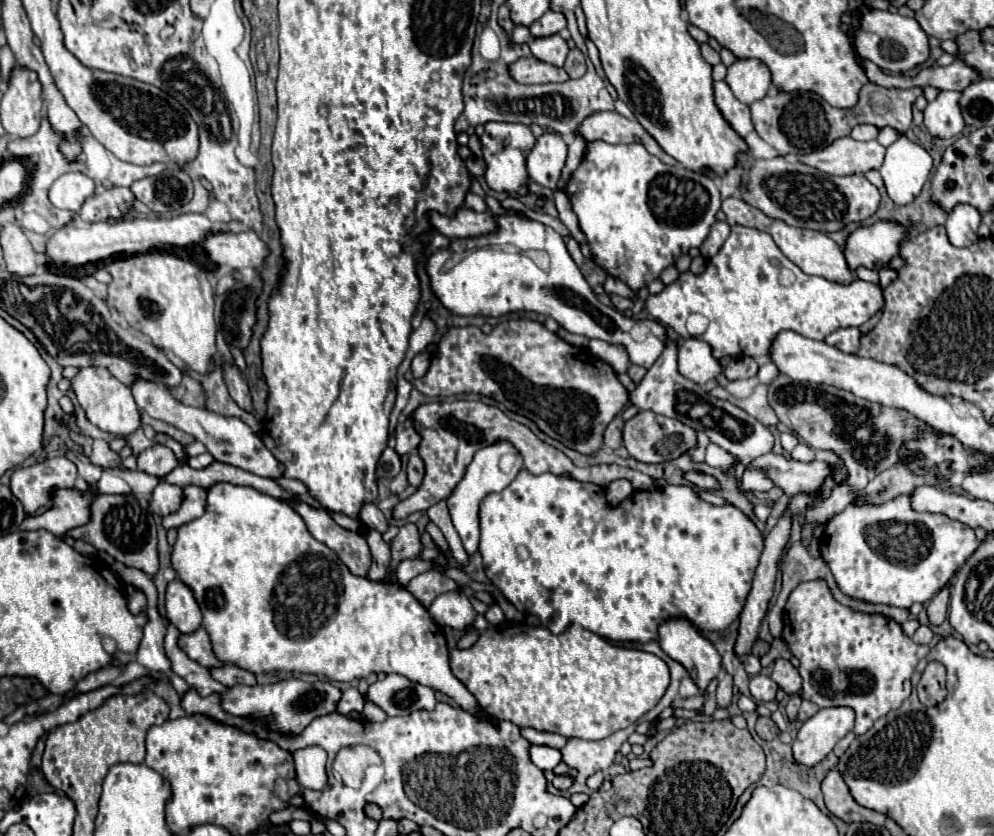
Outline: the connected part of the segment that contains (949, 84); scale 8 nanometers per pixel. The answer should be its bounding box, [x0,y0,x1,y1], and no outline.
[879,59,977,89]

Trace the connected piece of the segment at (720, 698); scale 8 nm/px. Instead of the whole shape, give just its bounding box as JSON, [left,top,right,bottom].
[717,673,733,707]

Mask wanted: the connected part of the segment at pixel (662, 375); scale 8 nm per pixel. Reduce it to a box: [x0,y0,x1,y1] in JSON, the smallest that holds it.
[629,339,773,465]

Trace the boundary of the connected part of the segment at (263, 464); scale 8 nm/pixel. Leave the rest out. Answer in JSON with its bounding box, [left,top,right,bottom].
[131,379,283,479]

